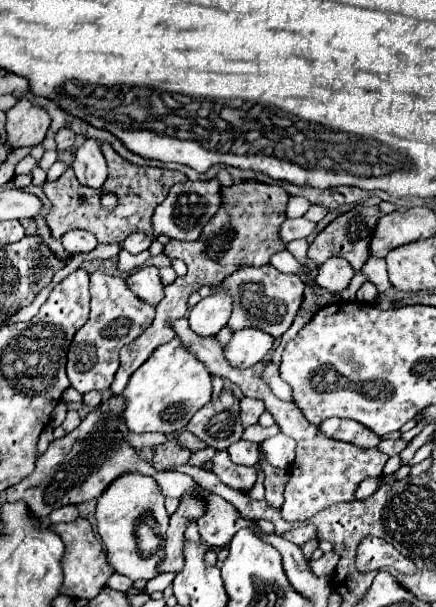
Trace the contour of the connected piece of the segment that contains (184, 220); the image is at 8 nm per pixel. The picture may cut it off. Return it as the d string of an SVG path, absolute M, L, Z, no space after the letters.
M209 180L209 182L185 182L185 184L175 184L167 198L155 208L153 212L153 230L149 234L145 232L133 232L127 236L127 240L123 244L99 244L95 250L88 254L76 254L67 265L59 270L53 277L51 284L47 285L41 292L35 297L34 301L26 307L20 309L20 321L17 322L29 322L33 318L43 303L47 300L52 289L60 283L65 277L77 270L79 265L92 259L106 260L116 257L121 250L127 250L129 254L139 254L143 250L149 250L151 242L157 240L159 236L169 236L169 238L175 238L175 240L197 240L197 236L201 236L201 228L217 214L217 208L221 206L221 184L219 180Z

